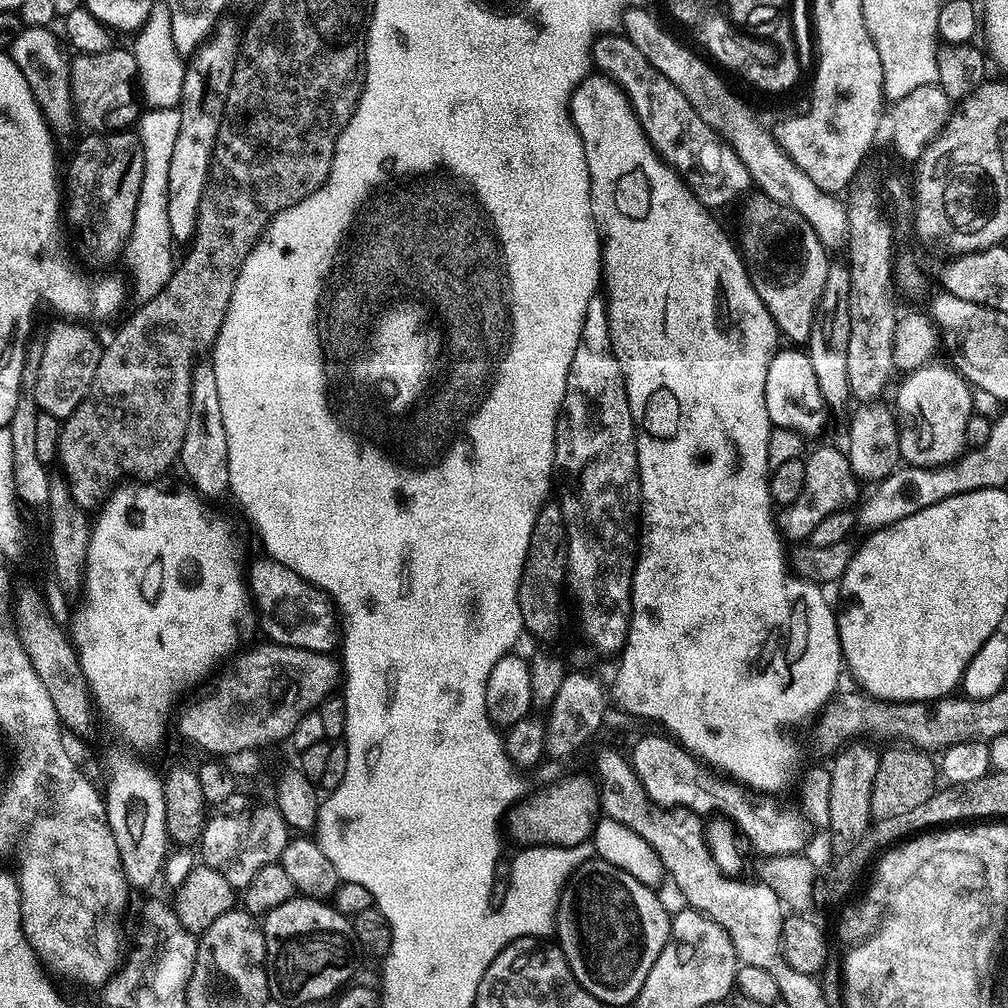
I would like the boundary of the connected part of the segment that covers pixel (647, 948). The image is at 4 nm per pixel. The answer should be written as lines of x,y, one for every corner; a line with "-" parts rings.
599,858
583,860
560,891
555,943
582,990
609,1006
635,1001
672,932
672,916
654,892
626,870

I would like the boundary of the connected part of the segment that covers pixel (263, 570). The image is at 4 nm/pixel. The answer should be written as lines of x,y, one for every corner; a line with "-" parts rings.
271,558
263,559
254,561
249,568
246,568
246,587
250,593
251,603
254,605
254,612
256,608
257,614
260,615
260,628
268,635
265,637
274,644
331,653
338,644
338,616
331,599
319,588
301,578
293,568
282,566
277,560

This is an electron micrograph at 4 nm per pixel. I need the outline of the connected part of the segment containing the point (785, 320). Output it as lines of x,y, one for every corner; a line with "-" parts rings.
759,198
748,208
748,256
746,252
746,264
750,269
750,283
754,286
756,297
762,298
764,308
770,310
770,314
776,323
777,333
788,340
793,340
793,345
804,346
812,334
812,328
816,325
818,313
822,308
824,291
826,290
826,278
830,267
829,249
824,247
820,239
814,234
814,228
802,218
793,208
783,208
778,202
767,198

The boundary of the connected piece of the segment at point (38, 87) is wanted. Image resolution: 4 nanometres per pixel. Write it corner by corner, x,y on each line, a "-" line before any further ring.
24,27
18,34
18,38
14,38
14,46
10,49
10,55
14,66
18,66
22,78
26,78
26,86
30,86
30,94
34,94
42,114
48,120
49,127
59,130
59,128
68,128
74,124
72,66
61,37
57,33
56,37
52,31
51,27

